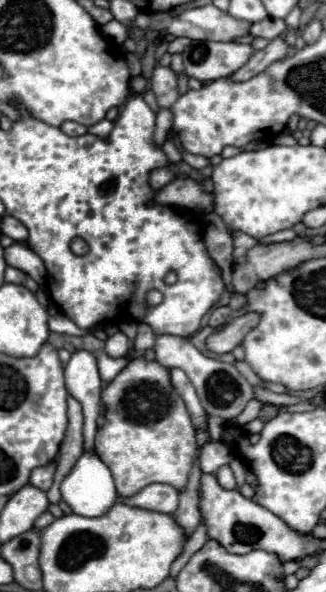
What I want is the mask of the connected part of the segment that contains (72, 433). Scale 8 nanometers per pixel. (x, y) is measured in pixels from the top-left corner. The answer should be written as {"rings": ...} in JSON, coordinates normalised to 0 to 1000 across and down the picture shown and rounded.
{"rings":[[[209,672],[209,726],[202,726],[202,740],[190,747],[184,757],[184,770],[172,780],[172,801],[166,801],[166,818],[160,824],[141,831],[147,845],[160,851],[184,848],[184,814],[196,811],[196,804],[209,804],[209,797],[221,794],[221,784],[233,784],[233,777],[245,774],[245,764],[258,760],[258,740],[252,740],[252,716],[258,716],[258,703],[252,703],[252,686],[233,672]]]}

